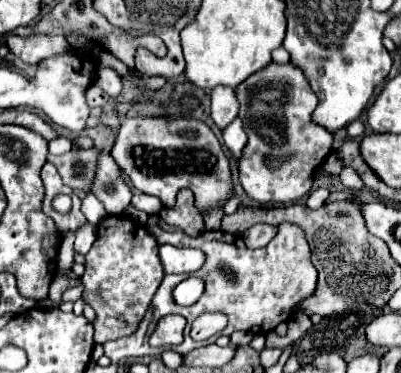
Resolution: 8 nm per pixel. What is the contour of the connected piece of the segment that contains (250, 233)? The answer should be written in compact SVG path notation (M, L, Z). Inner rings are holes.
M255 224L244 232L242 238L248 248L263 248L267 246L277 234L277 228L271 224Z

